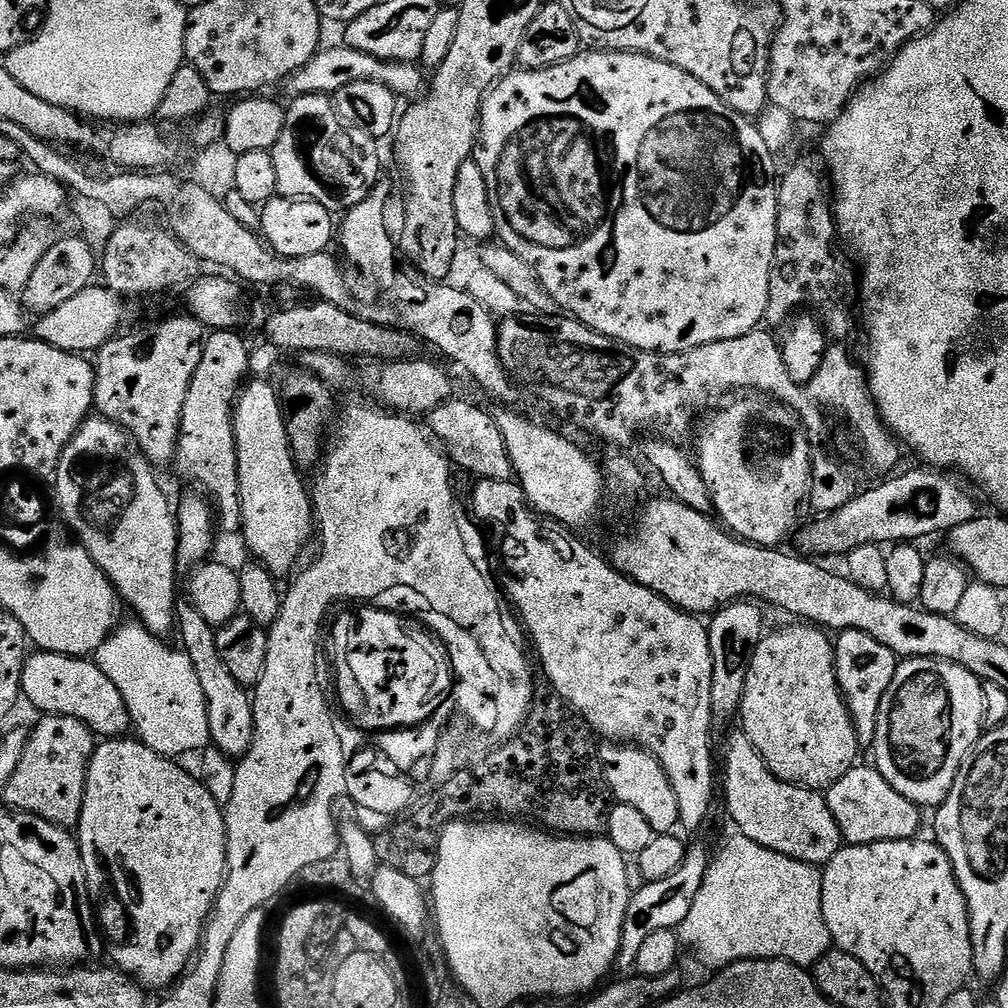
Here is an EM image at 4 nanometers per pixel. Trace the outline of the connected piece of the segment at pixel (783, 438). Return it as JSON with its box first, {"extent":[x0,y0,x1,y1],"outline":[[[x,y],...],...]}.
{"extent":[694,394,814,548],"outline":[[[744,394],[725,412],[716,412],[700,428],[694,460],[710,490],[710,498],[719,523],[731,535],[762,548],[783,545],[783,540],[797,531],[800,507],[805,507],[812,487],[814,448],[808,445],[809,433],[799,417],[779,400],[761,394]]]}

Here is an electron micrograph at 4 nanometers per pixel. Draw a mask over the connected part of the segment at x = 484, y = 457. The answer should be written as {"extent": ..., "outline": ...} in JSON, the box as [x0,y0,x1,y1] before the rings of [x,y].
{"extent":[428,398,513,481],"outline":[[[454,398],[429,413],[428,420],[429,431],[458,468],[460,466],[480,480],[504,481],[513,477],[512,463],[506,454],[506,444],[495,417],[490,412],[487,413],[470,402]]]}

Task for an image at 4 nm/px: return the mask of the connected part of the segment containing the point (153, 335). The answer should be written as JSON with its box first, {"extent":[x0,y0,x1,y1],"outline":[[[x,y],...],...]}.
{"extent":[94,314,204,466],"outline":[[[191,314],[183,315],[168,316],[137,332],[125,331],[102,345],[94,356],[95,411],[125,429],[139,455],[154,466],[171,465],[177,457],[182,406],[204,353],[204,325]]]}

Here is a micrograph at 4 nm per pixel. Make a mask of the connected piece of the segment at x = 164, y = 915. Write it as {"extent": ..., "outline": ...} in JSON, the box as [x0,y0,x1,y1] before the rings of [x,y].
{"extent":[78,738,228,990],"outline":[[[108,738],[103,742],[97,743],[96,753],[92,756],[92,761],[88,767],[88,777],[86,778],[86,790],[84,791],[84,801],[82,802],[82,810],[80,811],[80,823],[78,825],[78,839],[80,841],[80,853],[82,854],[82,862],[84,863],[85,869],[91,870],[96,868],[96,860],[102,854],[106,854],[109,858],[115,858],[120,856],[120,860],[124,860],[124,864],[128,864],[128,872],[132,872],[132,877],[135,878],[136,884],[140,887],[140,896],[142,897],[138,902],[136,908],[136,932],[140,932],[140,936],[136,936],[136,944],[132,944],[132,948],[124,948],[124,952],[110,952],[110,960],[113,965],[119,971],[123,972],[125,976],[136,981],[137,984],[143,986],[145,989],[151,990],[151,988],[164,988],[168,990],[175,985],[176,981],[184,975],[184,971],[188,969],[189,964],[192,963],[195,955],[200,950],[200,940],[204,936],[204,925],[208,922],[208,916],[212,912],[212,908],[216,905],[216,899],[220,893],[220,887],[224,885],[224,875],[228,873],[228,839],[226,838],[226,826],[224,825],[224,808],[222,805],[215,801],[211,796],[210,791],[203,784],[202,780],[197,778],[195,775],[192,776],[184,768],[179,768],[179,763],[175,759],[168,759],[160,753],[155,753],[154,750],[150,749],[144,743],[141,743],[136,738]]]}

